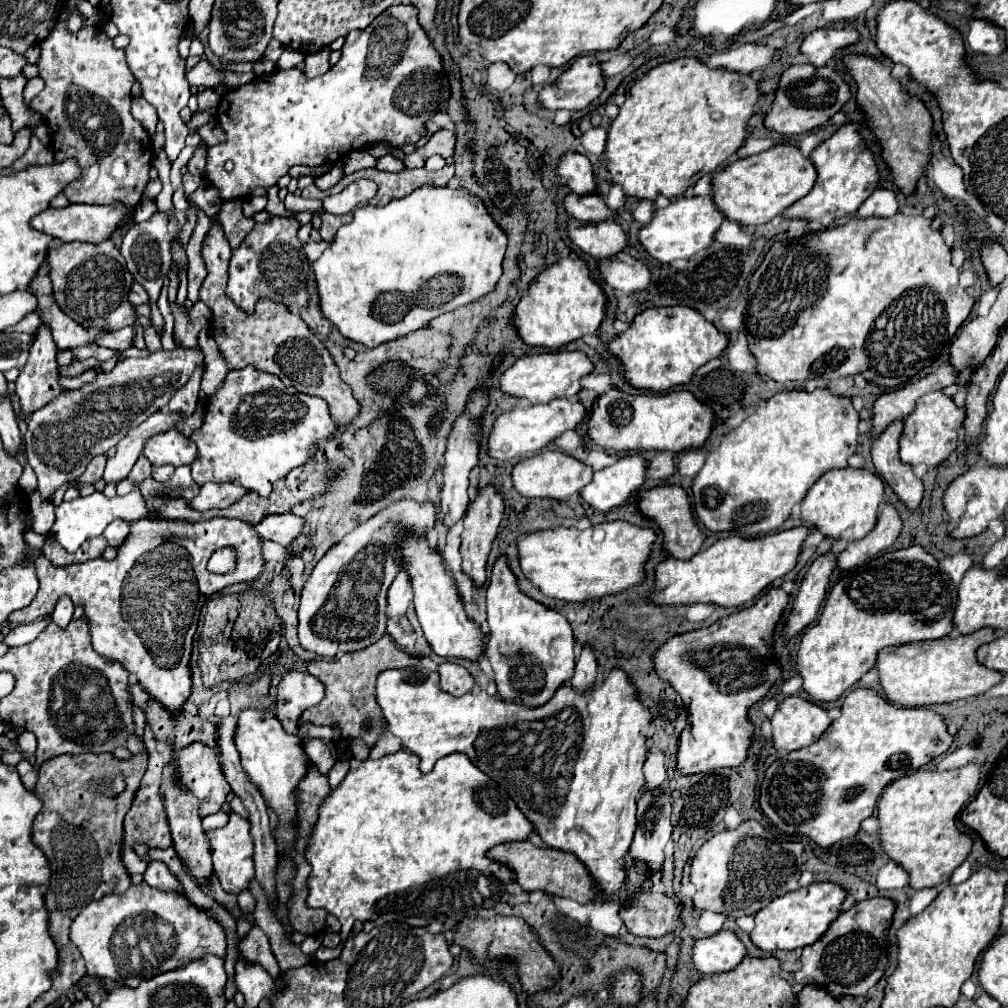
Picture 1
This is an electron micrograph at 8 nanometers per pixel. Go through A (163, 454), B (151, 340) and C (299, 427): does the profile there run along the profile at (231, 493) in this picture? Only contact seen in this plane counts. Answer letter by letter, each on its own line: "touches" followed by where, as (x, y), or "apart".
A: apart
B: apart
C: touches (226, 481)

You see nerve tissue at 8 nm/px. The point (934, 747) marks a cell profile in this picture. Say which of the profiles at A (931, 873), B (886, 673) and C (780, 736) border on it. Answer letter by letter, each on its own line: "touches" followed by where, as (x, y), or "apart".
A: touches (898, 779)
B: touches (902, 705)
C: touches (810, 743)

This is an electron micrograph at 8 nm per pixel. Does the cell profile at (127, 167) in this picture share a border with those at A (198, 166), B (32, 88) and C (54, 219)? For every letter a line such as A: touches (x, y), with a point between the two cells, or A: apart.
A: apart
B: touches (41, 90)
C: touches (103, 204)

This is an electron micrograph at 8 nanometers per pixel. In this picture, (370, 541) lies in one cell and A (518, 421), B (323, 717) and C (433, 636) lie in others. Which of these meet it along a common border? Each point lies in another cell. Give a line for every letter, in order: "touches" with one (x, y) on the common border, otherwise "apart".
A: apart
B: touches (352, 651)
C: touches (400, 545)

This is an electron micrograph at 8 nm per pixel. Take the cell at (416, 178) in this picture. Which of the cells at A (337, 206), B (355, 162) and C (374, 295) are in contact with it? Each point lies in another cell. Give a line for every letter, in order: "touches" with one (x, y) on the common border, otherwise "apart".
A: touches (376, 191)
B: touches (360, 169)
C: touches (407, 194)

